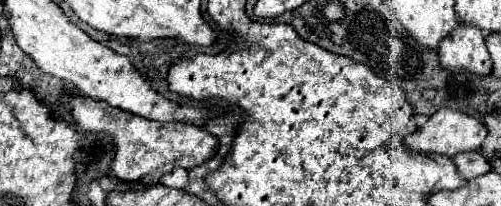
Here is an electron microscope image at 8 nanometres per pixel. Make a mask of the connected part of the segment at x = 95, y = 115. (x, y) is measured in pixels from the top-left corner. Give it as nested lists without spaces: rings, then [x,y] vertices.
[[[63,93],[61,95],[63,107],[67,107],[73,115],[73,121],[83,131],[103,131],[113,137],[115,145],[115,157],[111,161],[109,173],[121,181],[139,181],[143,179],[145,185],[153,185],[159,181],[161,175],[173,171],[173,167],[191,169],[195,165],[201,165],[203,161],[211,159],[217,149],[217,137],[207,133],[205,129],[193,125],[193,123],[161,123],[153,119],[145,119],[139,115],[133,115],[129,111],[111,107],[105,101],[91,99],[79,93]]]

